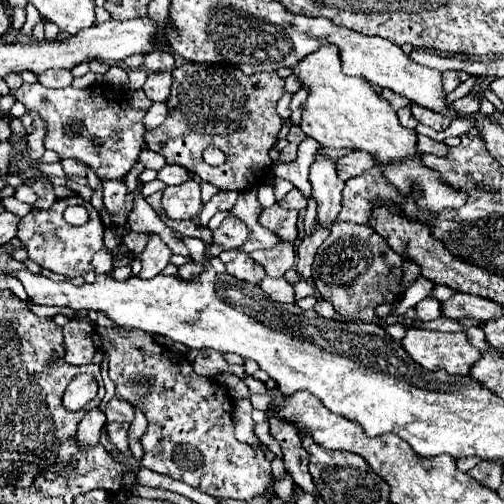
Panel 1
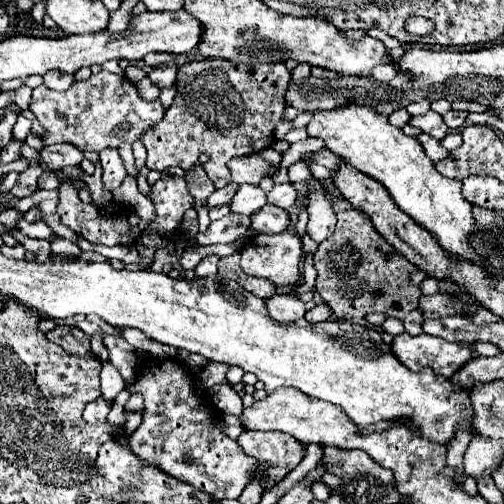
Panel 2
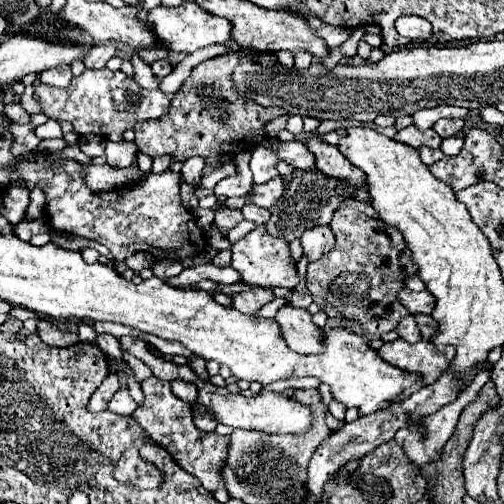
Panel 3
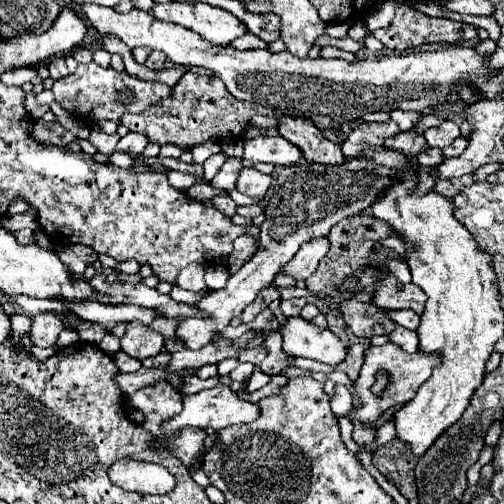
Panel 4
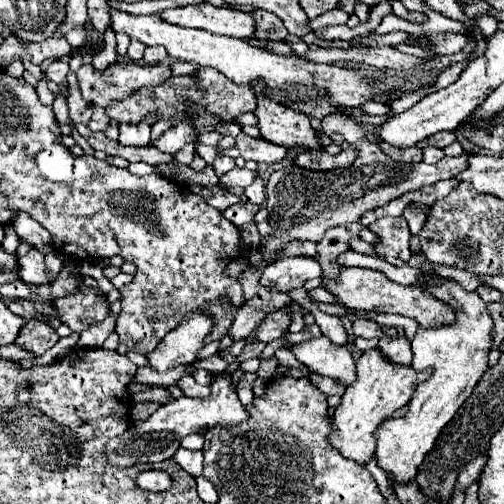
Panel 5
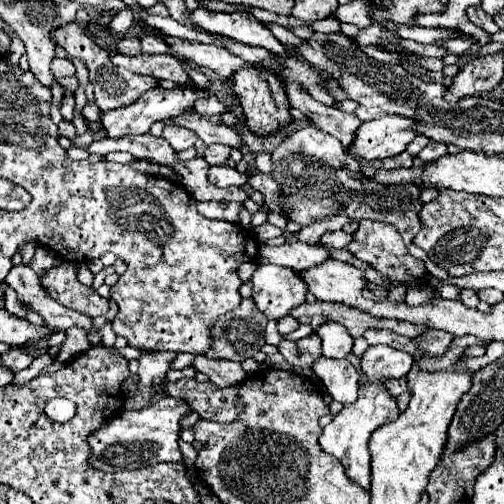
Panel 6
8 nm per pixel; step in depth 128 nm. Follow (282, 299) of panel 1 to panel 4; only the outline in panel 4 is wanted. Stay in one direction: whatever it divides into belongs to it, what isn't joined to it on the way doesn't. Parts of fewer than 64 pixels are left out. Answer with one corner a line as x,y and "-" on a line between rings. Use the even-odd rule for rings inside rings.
288,318
280,328
284,338
284,352
290,356
302,356
318,360
322,364
336,366
346,358
346,346
328,328
318,328
302,318

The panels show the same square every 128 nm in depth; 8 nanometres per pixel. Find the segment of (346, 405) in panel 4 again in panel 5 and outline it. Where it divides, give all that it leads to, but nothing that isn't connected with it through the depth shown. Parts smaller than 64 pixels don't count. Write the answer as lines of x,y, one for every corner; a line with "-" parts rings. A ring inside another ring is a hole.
287,347
279,348
278,350
276,350
275,356
279,360
281,365
295,368
304,366
302,363
296,360
295,356

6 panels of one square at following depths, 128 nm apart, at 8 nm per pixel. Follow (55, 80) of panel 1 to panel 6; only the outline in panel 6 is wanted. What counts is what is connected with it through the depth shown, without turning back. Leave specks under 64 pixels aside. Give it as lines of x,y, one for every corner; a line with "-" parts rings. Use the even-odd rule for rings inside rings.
54,58
52,62
52,72
54,76
60,80
60,78
66,78
66,76
74,76
74,64
72,60
68,58

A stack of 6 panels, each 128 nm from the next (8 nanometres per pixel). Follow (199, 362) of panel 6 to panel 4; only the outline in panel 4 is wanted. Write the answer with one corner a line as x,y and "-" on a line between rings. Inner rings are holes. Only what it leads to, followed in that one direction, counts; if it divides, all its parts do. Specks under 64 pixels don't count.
218,384
216,388
202,390
202,392
198,392
198,394
186,396
186,398
184,398
184,408
182,408
182,412
176,414
176,416
170,418
170,420
164,420
164,422
160,424
164,436
162,436
162,438
154,438
150,448
154,448
154,450
166,448
166,442
172,438
172,434
178,432
178,430
182,430
182,428
186,428
186,426
200,428
200,430
206,430
206,428
220,430
220,428
226,428
226,426
232,426
232,424
248,424
248,422
254,422
258,414
260,414
258,404
246,402
246,400
242,400
238,394
234,394
228,386

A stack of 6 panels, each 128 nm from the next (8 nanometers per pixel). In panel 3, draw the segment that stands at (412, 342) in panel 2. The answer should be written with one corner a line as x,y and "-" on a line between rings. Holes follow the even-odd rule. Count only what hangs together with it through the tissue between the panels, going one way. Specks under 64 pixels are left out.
398,338
394,342
382,344
382,348
378,350
378,356
396,368
420,374
422,376
420,384
426,386
436,382
440,374
450,366
454,348
446,346
444,350
438,350
430,340
408,344

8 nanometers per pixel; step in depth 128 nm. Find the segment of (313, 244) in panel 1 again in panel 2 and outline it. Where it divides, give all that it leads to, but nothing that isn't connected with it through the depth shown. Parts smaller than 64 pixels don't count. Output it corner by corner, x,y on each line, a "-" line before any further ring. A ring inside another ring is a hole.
306,254
306,258
304,258
304,282
308,282
310,290
314,288
314,280
316,280
316,270
312,266
312,254

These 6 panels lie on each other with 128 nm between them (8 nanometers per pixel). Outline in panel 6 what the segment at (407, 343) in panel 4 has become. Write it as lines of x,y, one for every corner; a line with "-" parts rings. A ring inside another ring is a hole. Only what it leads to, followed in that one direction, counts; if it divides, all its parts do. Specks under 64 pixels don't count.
370,346
360,360
360,368
368,382
384,382
406,376
412,368
412,356
388,346

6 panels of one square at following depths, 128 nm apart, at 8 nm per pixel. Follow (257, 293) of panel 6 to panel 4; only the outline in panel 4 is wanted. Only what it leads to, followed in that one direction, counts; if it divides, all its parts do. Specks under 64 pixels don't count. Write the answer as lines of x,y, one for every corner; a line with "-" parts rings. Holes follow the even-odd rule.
312,240
312,244
304,244
300,252
280,270
286,276
292,276
294,280
308,280
310,274
318,268
318,262
328,252
328,240

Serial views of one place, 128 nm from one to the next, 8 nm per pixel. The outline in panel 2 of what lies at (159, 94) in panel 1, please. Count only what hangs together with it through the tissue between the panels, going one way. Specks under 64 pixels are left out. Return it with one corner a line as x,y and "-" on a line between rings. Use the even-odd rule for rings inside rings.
164,64
158,68
152,68
148,78
158,86
158,88
168,88
176,82
176,66
172,64

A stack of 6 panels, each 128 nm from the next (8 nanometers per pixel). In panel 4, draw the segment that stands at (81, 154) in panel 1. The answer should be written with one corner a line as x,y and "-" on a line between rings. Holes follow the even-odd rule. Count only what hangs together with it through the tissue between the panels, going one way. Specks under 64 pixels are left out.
96,62
90,64
80,64
74,74
64,76
62,80
56,80
52,86
52,92
56,96
56,102
64,110
68,110
72,116
76,116
82,122
96,122
96,120
114,120
120,122
120,116
124,112
142,112
150,104
168,98
170,96
170,86
162,82
148,82
140,80
136,76
130,76
128,72
116,72
112,68
102,68

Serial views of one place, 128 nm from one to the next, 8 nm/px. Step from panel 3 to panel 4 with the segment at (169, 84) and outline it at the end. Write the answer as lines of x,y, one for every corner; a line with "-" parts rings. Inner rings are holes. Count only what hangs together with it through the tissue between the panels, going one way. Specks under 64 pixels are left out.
246,32
244,36
240,36
238,40
234,40
230,46
238,48
238,50
250,50
250,48
268,48
266,42
260,42
256,36
252,36
250,32

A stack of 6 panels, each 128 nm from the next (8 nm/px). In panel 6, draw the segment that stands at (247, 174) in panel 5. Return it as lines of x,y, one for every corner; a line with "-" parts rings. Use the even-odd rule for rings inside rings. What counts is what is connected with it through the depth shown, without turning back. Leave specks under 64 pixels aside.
210,166
208,168
208,180
218,186
218,188
228,188
228,186
242,186
246,184
248,176
236,172
234,168
226,168
226,166

